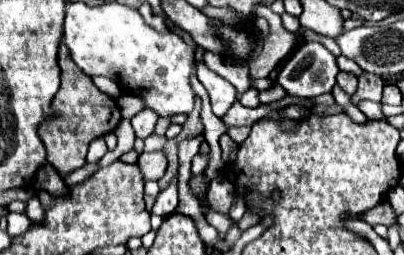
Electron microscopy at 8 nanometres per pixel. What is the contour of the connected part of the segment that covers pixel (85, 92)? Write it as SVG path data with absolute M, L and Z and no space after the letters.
M60 43L58 65L62 69L62 85L52 101L52 109L60 117L52 117L46 123L42 123L40 137L42 137L46 151L48 151L48 163L64 179L68 173L72 173L74 169L78 169L86 163L86 151L88 151L90 141L114 131L122 117L120 117L120 109L118 109L116 101L110 95L102 93L92 83L92 79L74 65L70 51L64 43Z

